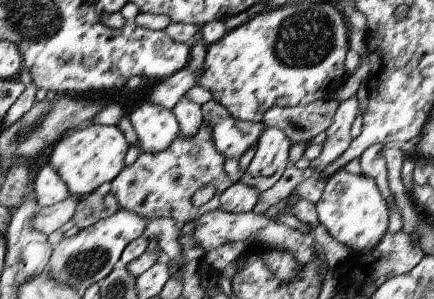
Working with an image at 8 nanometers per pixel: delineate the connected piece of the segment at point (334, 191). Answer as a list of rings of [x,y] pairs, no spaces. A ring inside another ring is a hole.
[[[343,168],[329,176],[321,198],[316,202],[316,210],[318,220],[327,228],[327,232],[335,240],[357,252],[375,248],[381,242],[383,234],[387,232],[389,224],[387,201],[379,192],[375,180],[363,173],[353,176]]]

